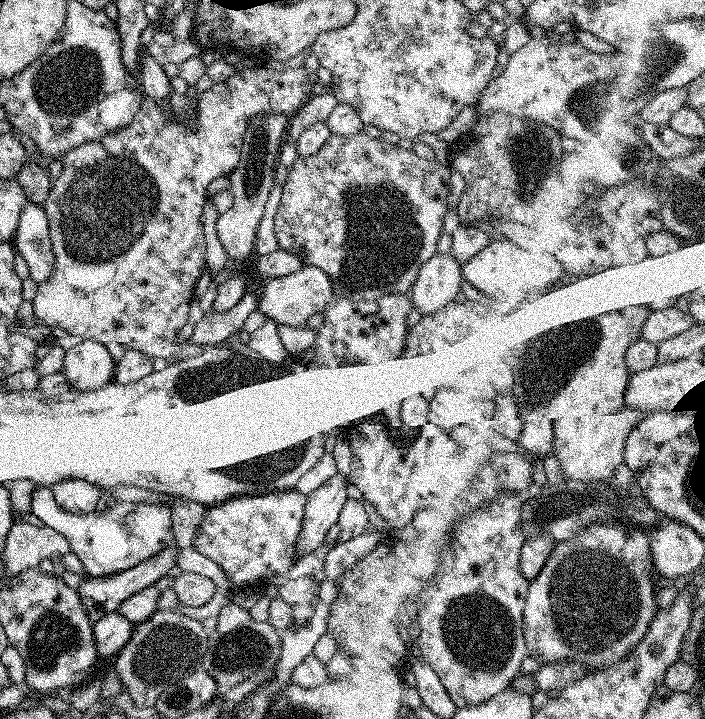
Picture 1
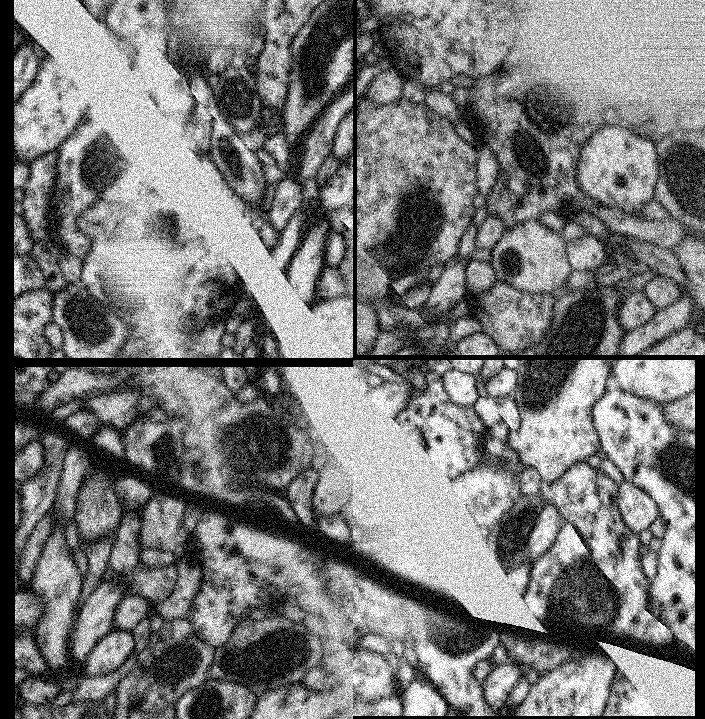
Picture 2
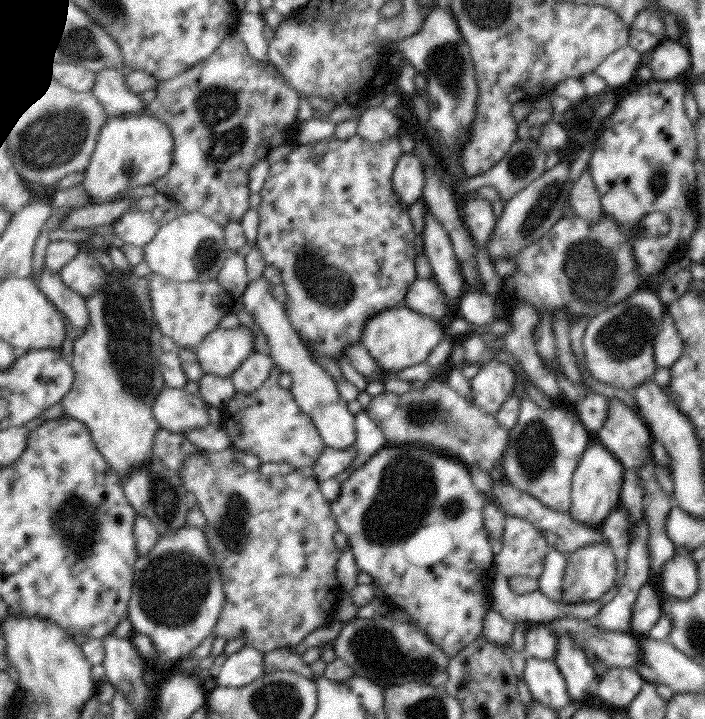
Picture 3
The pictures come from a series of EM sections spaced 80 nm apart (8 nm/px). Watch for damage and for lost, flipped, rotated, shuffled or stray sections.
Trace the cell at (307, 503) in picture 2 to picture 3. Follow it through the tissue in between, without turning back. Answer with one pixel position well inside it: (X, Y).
(369, 438)

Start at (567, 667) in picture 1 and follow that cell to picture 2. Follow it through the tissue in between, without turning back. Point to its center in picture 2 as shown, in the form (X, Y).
(501, 680)

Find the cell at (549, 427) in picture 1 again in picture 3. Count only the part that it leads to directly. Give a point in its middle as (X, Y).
(175, 410)

